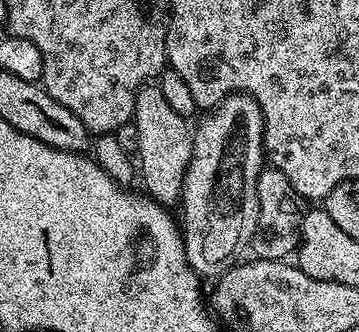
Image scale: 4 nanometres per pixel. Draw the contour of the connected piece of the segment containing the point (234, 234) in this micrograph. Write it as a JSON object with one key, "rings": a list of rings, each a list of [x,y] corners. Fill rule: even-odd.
{"rings":[[[235,94],[226,97],[217,108],[213,109],[202,121],[199,122],[198,128],[193,129],[192,135],[194,138],[194,153],[192,154],[192,162],[186,172],[186,187],[182,189],[182,198],[180,201],[180,209],[182,208],[182,220],[184,225],[184,243],[186,245],[186,260],[190,264],[190,268],[198,273],[199,277],[217,278],[231,267],[234,255],[238,252],[238,247],[245,245],[250,239],[254,237],[254,231],[258,225],[258,199],[256,198],[256,182],[259,174],[262,173],[264,167],[264,153],[262,151],[262,111],[258,109],[258,104],[248,95]]]}

